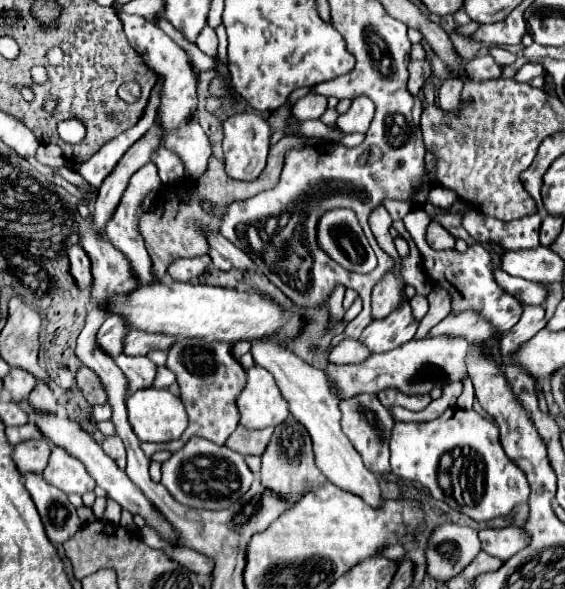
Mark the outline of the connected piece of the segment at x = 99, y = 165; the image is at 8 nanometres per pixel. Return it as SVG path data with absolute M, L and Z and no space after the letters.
M158 77L150 93L144 114L134 127L120 133L120 137L110 139L92 159L88 159L84 163L78 163L74 167L90 185L100 187L102 181L110 175L110 171L116 167L116 163L122 159L122 155L154 125L160 103L160 85L162 85L162 77Z

